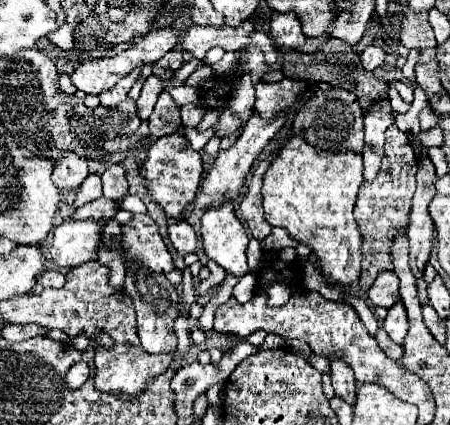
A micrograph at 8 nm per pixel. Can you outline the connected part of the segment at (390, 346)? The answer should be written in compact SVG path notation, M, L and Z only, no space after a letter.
M380 328L380 330L376 332L376 340L378 340L378 346L386 352L386 356L388 356L388 358L392 358L392 360L400 360L400 358L404 356L404 346L402 346L402 344L392 342L384 328Z

